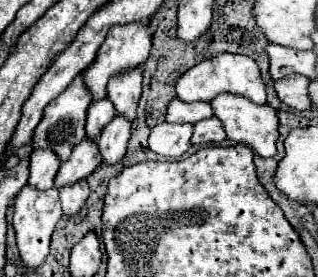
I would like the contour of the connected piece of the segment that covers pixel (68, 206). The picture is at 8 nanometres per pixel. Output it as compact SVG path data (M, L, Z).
M80 180L74 186L60 188L60 202L62 202L64 216L76 216L80 208L86 204L88 194L90 194L90 188L86 180Z

